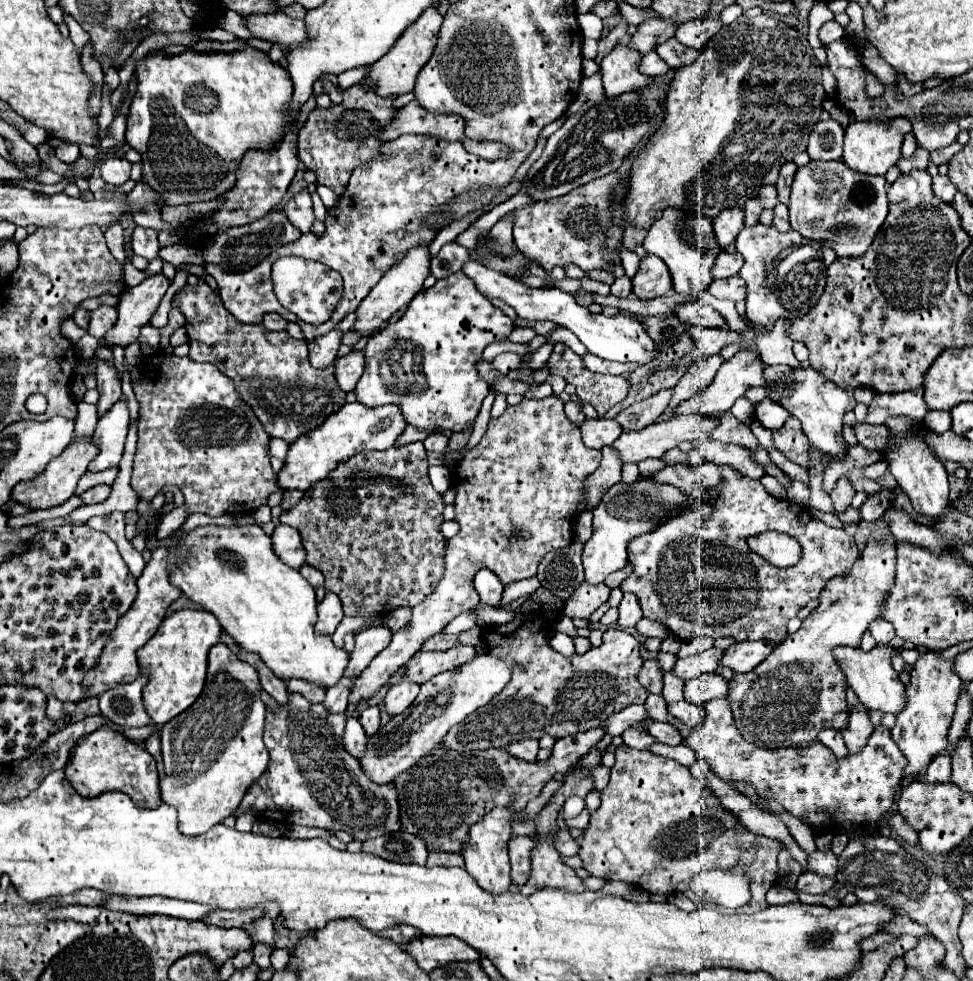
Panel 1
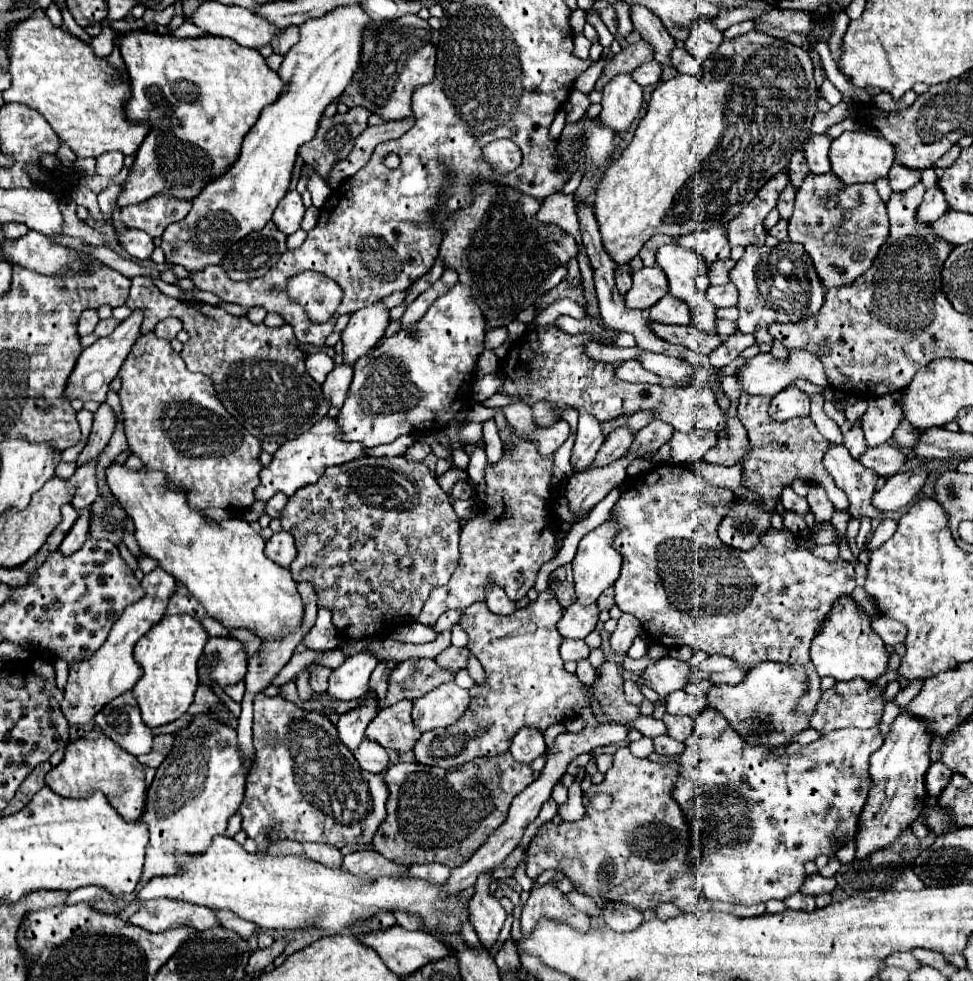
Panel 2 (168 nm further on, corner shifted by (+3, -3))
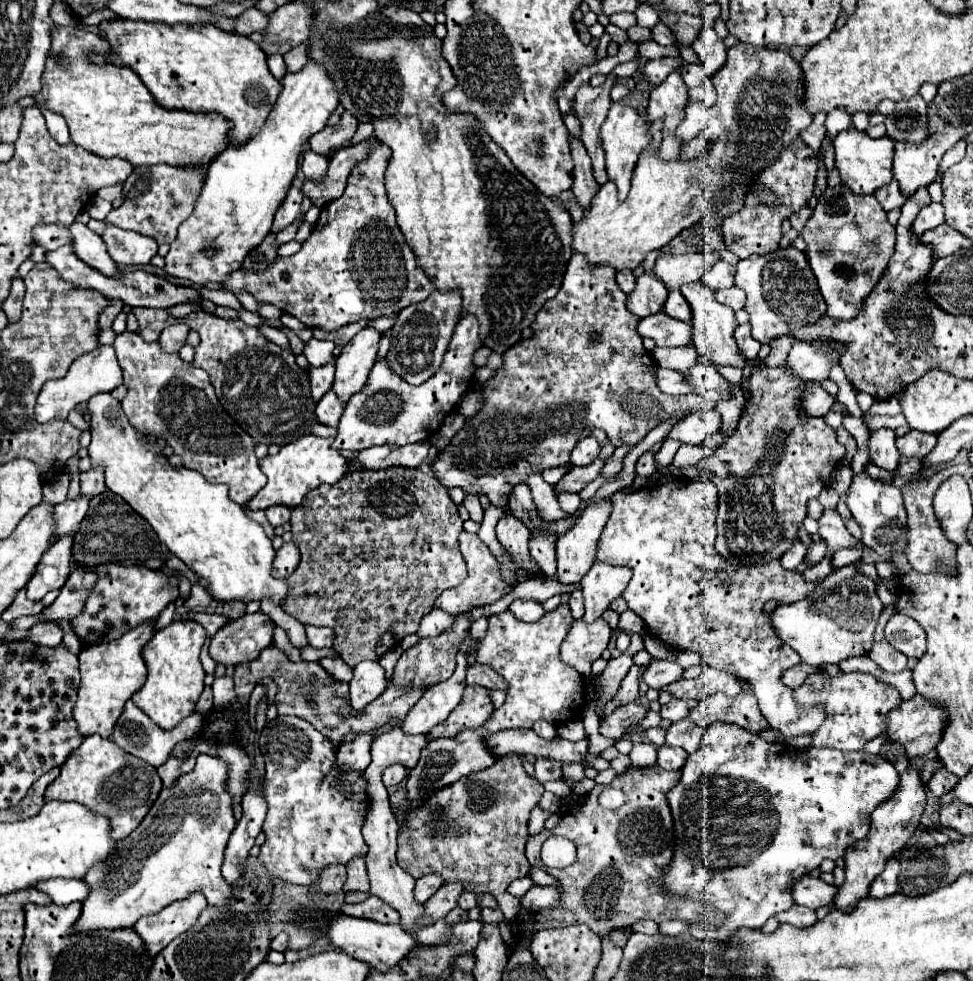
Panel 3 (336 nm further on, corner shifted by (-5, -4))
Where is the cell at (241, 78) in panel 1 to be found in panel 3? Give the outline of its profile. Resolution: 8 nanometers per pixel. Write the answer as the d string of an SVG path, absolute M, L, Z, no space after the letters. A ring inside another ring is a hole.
M118 18L104 20L98 28L110 44L110 52L106 56L90 54L90 62L130 66L164 108L222 114L234 124L230 144L244 144L262 128L282 90L282 84L270 74L266 54L258 44L240 34L222 32L212 24L190 28L186 24L168 26Z

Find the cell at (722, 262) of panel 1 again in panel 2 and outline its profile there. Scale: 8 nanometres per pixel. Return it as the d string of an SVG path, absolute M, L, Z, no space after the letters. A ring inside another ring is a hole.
M732 259L710 263L708 265L708 269L710 269L710 283L712 285L726 285L726 283L730 283L728 275L730 275L734 265L736 265L736 261L732 261Z

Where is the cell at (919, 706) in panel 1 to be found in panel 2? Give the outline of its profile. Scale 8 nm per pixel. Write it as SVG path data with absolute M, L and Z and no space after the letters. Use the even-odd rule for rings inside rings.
M900 711L900 715L890 725L890 731L884 737L884 745L870 757L870 775L874 783L864 813L860 817L860 831L856 835L856 857L864 857L886 845L892 845L900 837L900 833L906 827L910 827L910 823L916 821L918 815L922 813L922 797L926 795L924 775L930 767L932 741L934 741L934 731L930 731L930 727L922 723L922 719L914 719L912 715L906 715L906 711Z

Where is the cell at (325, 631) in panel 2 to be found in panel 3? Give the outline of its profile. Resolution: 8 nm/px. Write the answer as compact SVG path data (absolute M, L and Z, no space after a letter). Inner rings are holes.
M306 626L306 636L312 648L330 648L334 642L334 632L322 626Z

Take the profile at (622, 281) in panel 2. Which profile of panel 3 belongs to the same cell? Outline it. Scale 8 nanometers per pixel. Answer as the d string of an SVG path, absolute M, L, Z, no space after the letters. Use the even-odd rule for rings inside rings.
M620 270L616 272L616 282L618 282L618 288L624 292L624 294L630 294L636 286L636 278L632 274L632 270Z

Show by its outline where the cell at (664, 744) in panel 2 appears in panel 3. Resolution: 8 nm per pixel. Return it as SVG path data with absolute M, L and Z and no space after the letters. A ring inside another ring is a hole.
M660 746L658 748L658 760L656 766L662 770L680 770L686 762L688 754L682 748L670 748L670 746Z

